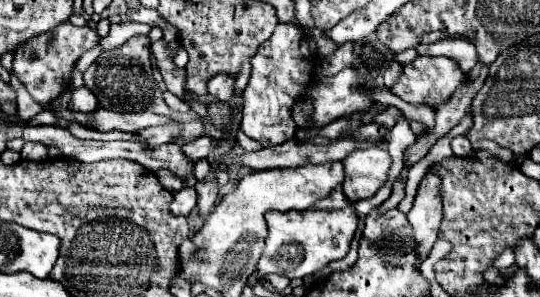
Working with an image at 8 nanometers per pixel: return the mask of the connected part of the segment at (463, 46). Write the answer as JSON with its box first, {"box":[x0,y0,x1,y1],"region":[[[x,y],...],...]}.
{"box":[418,41,478,73],"region":[[[436,41],[434,45],[418,45],[420,55],[442,55],[458,63],[462,73],[468,73],[478,63],[478,53],[470,41]]]}

